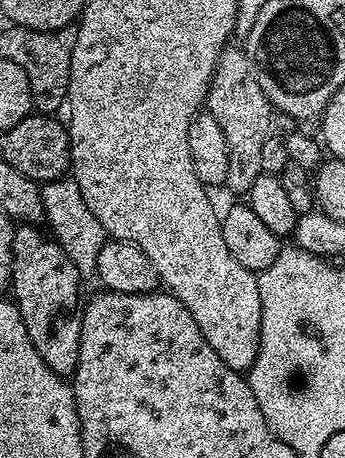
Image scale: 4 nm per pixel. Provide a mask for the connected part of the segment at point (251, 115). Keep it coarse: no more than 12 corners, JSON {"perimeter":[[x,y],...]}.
{"perimeter":[[224,48],[205,109],[229,149],[226,188],[250,194],[273,106],[242,48]]}

